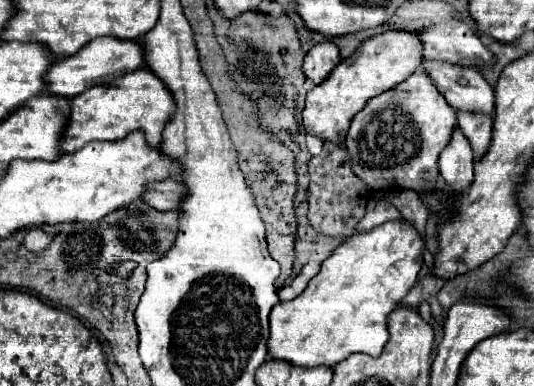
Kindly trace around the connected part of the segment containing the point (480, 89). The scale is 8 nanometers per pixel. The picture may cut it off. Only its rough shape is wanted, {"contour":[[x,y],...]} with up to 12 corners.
{"contour":[[422,59],[454,109],[494,115],[494,89],[476,69]]}

